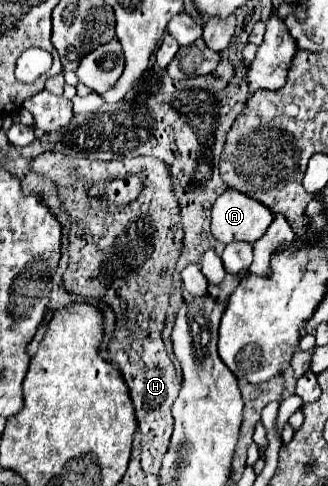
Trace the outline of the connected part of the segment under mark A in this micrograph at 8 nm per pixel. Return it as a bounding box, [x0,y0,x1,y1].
[210,190,274,244]

